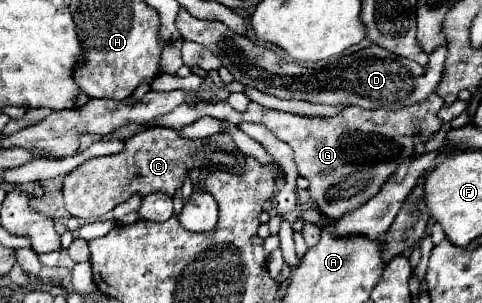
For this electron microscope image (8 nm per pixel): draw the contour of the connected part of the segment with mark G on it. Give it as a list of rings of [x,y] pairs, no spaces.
[[[431,93],[423,103],[395,113],[383,111],[383,109],[367,111],[359,107],[345,107],[333,117],[307,117],[307,115],[267,109],[259,103],[249,103],[247,111],[239,115],[223,99],[215,103],[193,103],[193,105],[183,103],[175,111],[167,113],[165,117],[153,119],[153,123],[157,125],[159,121],[159,127],[179,129],[183,125],[189,125],[209,115],[215,119],[227,119],[235,125],[239,125],[241,121],[265,125],[273,135],[277,135],[281,141],[291,145],[299,175],[309,181],[309,187],[307,187],[309,197],[317,203],[317,207],[323,213],[327,213],[327,217],[337,219],[345,211],[353,211],[355,207],[371,199],[371,195],[375,195],[385,183],[385,179],[397,169],[397,161],[415,151],[413,133],[417,133],[423,127],[423,119],[425,119],[425,139],[431,133],[439,131],[441,127],[441,121],[437,119],[439,107],[443,107],[443,101],[439,101],[437,95]]]

